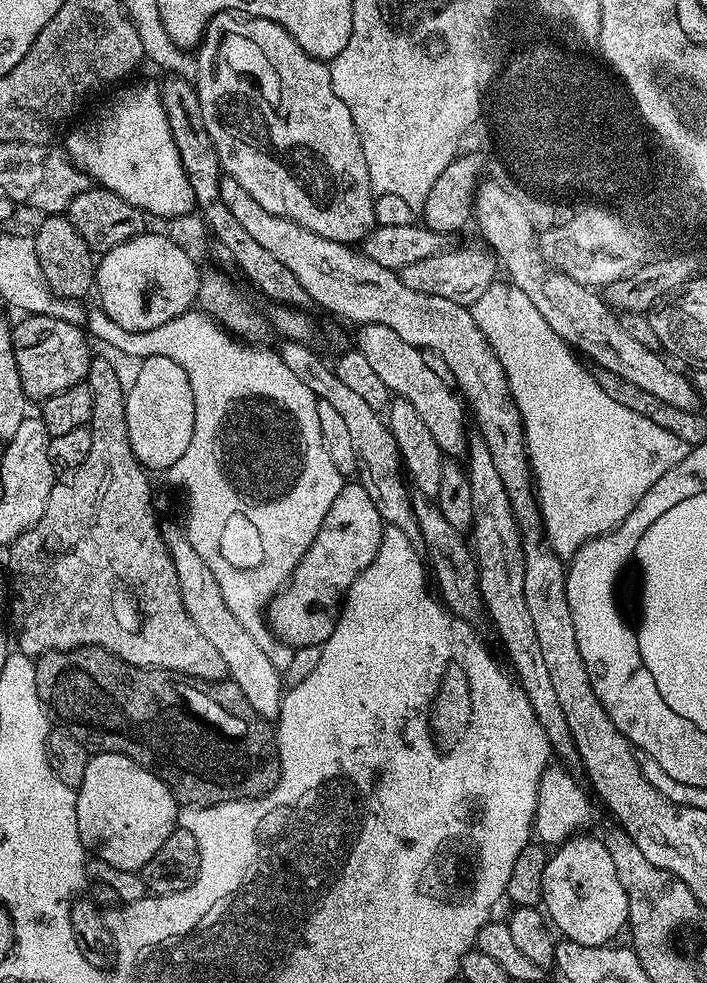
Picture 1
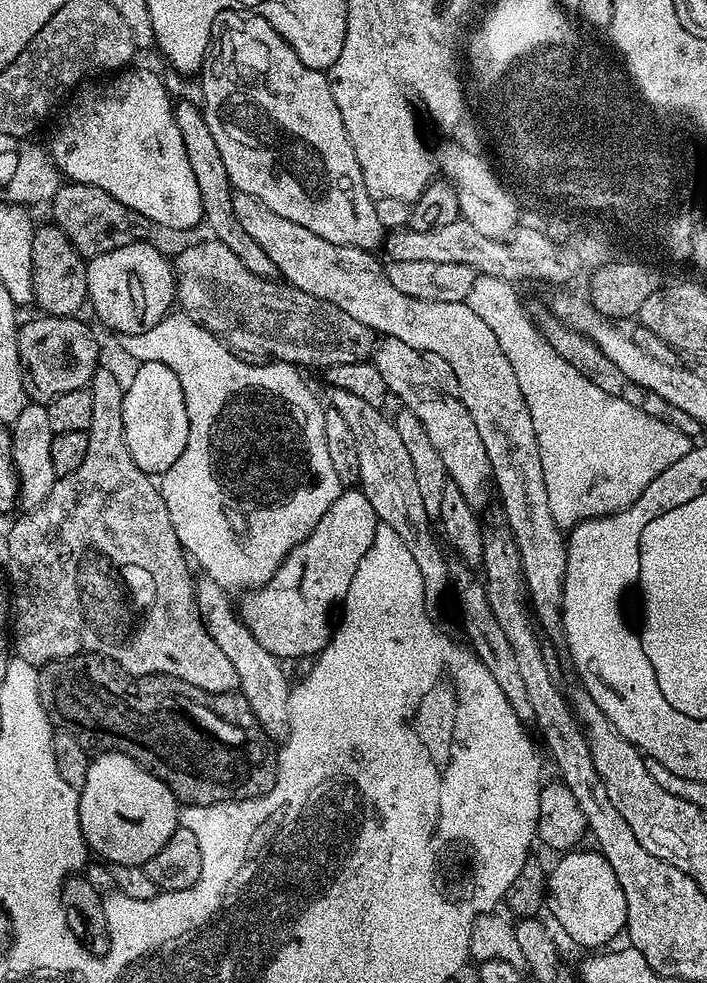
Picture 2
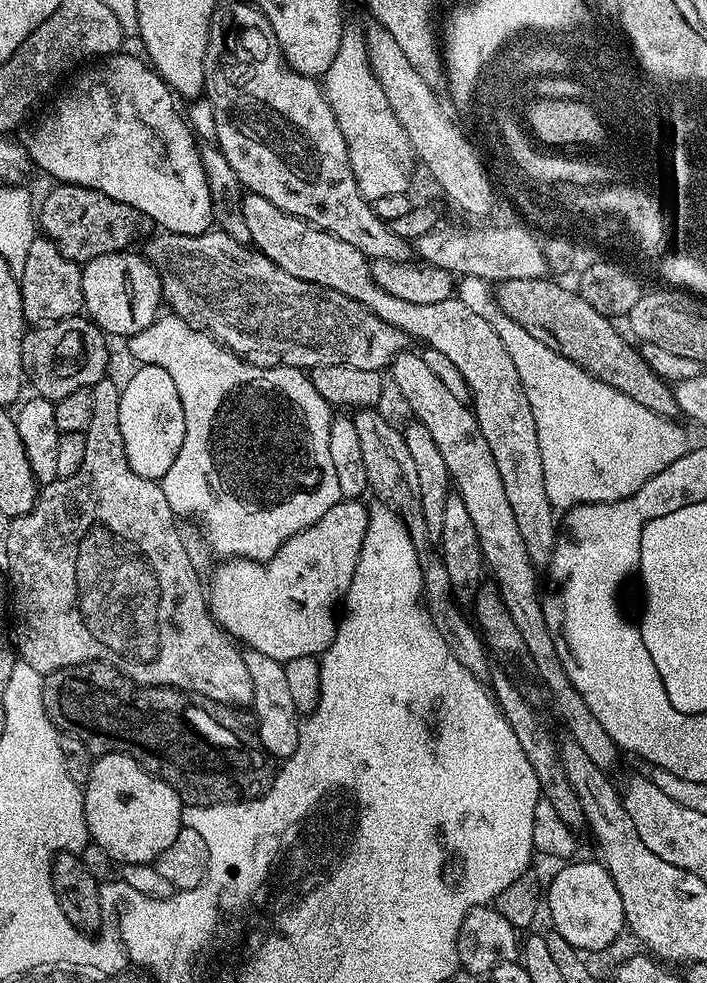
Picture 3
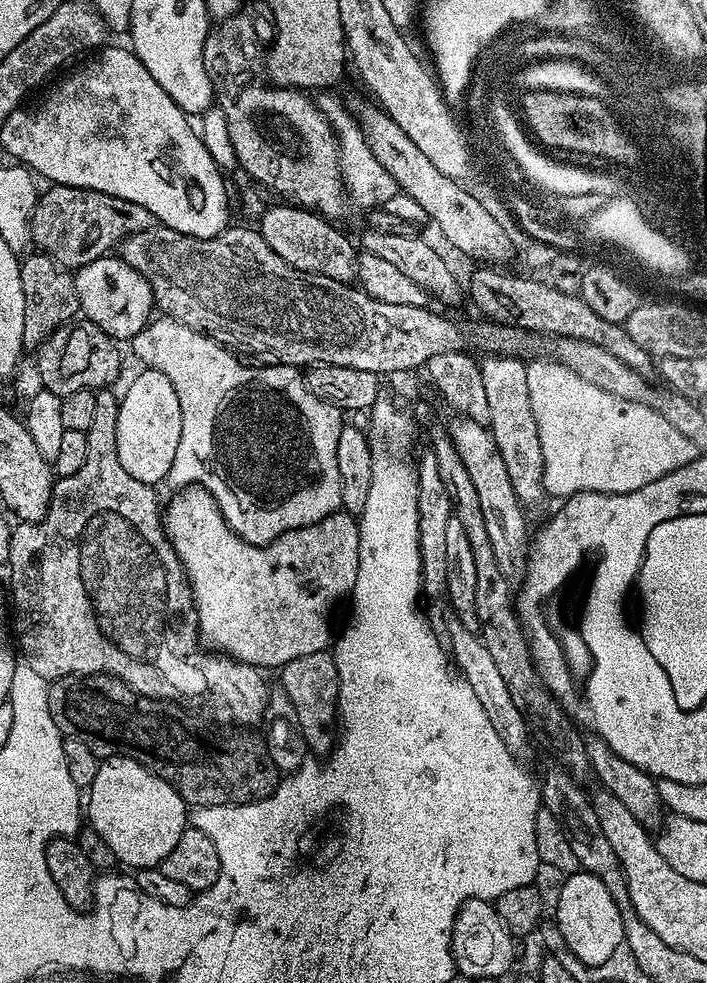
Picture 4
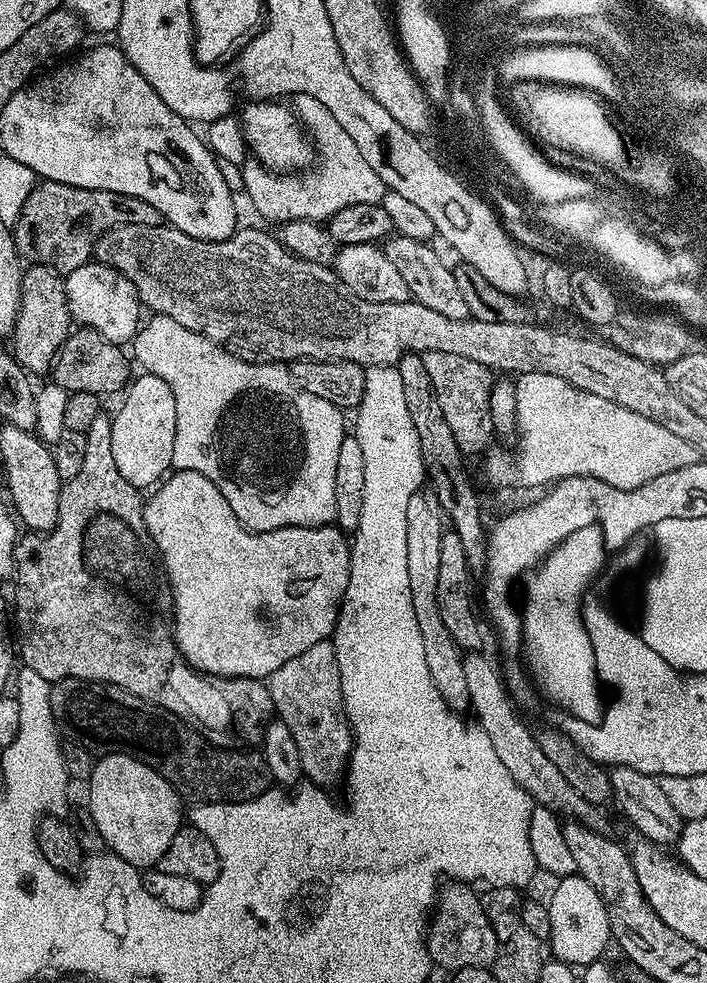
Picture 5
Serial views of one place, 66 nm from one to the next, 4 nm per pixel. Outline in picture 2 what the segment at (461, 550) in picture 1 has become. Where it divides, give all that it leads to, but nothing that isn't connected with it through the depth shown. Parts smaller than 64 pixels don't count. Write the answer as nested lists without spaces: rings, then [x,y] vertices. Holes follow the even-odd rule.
[[[459,558],[448,560],[448,570],[451,591],[454,594],[456,591],[456,600],[460,603],[460,624],[464,627],[465,634],[468,635],[467,647],[471,648],[472,653],[480,659],[482,666],[490,670],[494,682],[498,682],[502,694],[506,694],[510,706],[514,706],[514,714],[518,714],[520,721],[535,721],[534,706],[530,706],[530,694],[526,694],[522,673],[518,671],[518,661],[514,659],[514,650],[510,650],[510,642],[506,642],[506,634],[502,634],[502,626],[498,626],[498,618],[494,618],[490,610],[484,593],[483,579],[473,567]]]

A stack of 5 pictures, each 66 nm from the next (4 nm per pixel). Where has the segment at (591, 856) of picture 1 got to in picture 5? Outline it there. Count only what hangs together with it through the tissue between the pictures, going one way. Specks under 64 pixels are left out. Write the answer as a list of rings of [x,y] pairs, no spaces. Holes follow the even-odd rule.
[[[577,875],[557,879],[555,884],[552,897],[546,900],[550,914],[550,938],[546,944],[551,955],[573,966],[597,963],[608,948],[608,940],[610,944],[613,939],[610,918],[598,890],[594,890],[586,878]]]

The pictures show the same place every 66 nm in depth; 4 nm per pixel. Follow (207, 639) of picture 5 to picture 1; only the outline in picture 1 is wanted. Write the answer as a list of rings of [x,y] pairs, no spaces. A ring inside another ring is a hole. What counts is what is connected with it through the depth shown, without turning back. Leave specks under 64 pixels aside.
[[[360,482],[345,483],[338,498],[334,498],[334,506],[330,506],[326,518],[322,518],[322,526],[318,530],[314,542],[310,542],[310,550],[306,550],[306,554],[302,554],[298,566],[292,572],[292,577],[268,604],[266,619],[269,628],[278,640],[284,641],[293,650],[308,648],[311,644],[322,646],[328,641],[336,625],[337,612],[341,607],[344,595],[350,590],[350,586],[356,581],[358,574],[362,574],[366,570],[366,566],[370,566],[370,562],[374,562],[385,527],[384,520],[379,516],[373,499],[367,494],[363,485]]]

